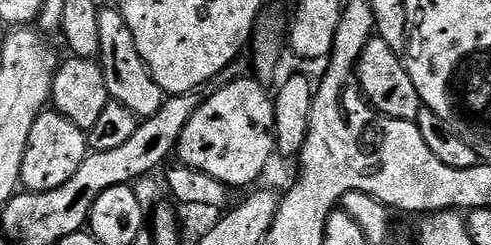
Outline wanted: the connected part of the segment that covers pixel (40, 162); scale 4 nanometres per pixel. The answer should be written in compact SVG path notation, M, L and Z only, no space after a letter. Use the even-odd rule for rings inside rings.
M54 108L44 109L33 124L33 132L29 132L19 177L22 189L36 194L53 188L61 188L61 184L65 184L65 180L69 180L69 176L73 176L73 172L81 168L88 153L86 133L81 128L77 128L73 120L58 114Z

